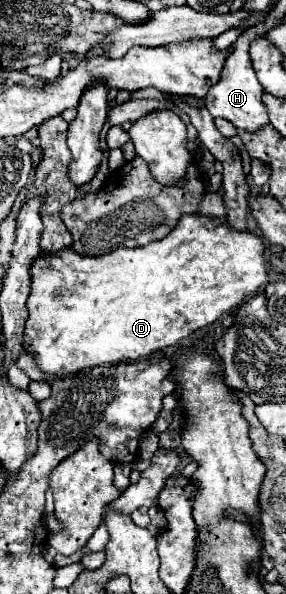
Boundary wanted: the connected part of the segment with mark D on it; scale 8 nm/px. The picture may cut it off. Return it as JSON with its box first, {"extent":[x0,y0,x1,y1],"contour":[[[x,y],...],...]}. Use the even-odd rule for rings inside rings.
{"extent":[24,214,268,376],"contour":[[[184,214],[176,228],[164,236],[162,240],[150,242],[148,246],[140,246],[140,248],[118,248],[112,250],[110,254],[104,256],[80,256],[74,250],[66,248],[60,250],[54,256],[38,256],[32,264],[32,290],[28,296],[28,322],[24,328],[24,350],[28,350],[36,360],[38,366],[48,372],[48,374],[56,374],[56,376],[66,376],[66,374],[76,374],[84,368],[94,368],[94,366],[106,366],[106,364],[118,364],[122,360],[138,360],[138,358],[146,358],[148,354],[152,354],[154,350],[164,350],[170,348],[174,344],[178,344],[182,338],[190,336],[192,332],[210,326],[212,322],[216,322],[220,316],[224,316],[226,312],[234,310],[236,306],[242,304],[242,300],[250,298],[252,294],[258,292],[258,288],[264,288],[268,284],[268,260],[266,260],[266,248],[264,248],[264,240],[256,234],[252,234],[250,230],[236,230],[234,226],[228,224],[226,218],[222,218],[220,224],[214,222],[214,216],[202,216],[202,214]]]}

